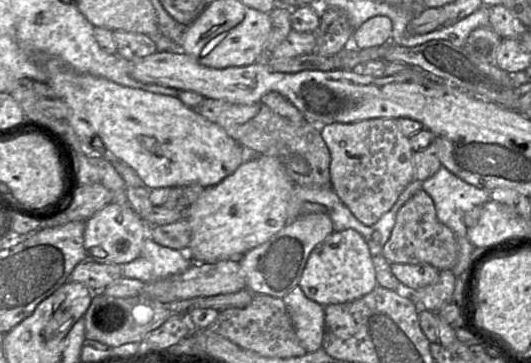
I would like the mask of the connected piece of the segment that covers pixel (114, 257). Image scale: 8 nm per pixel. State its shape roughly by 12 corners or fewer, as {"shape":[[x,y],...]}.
{"shape":[[126,201],[85,222],[88,260],[137,259],[148,225]]}

